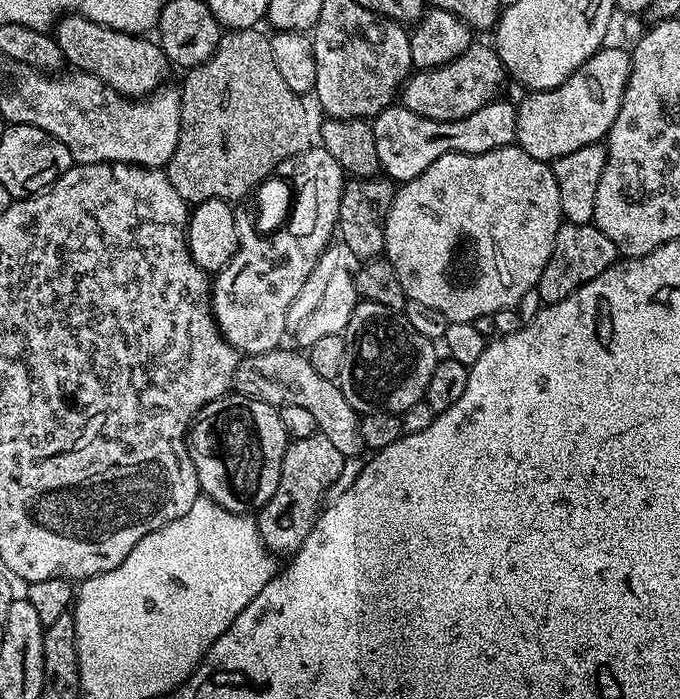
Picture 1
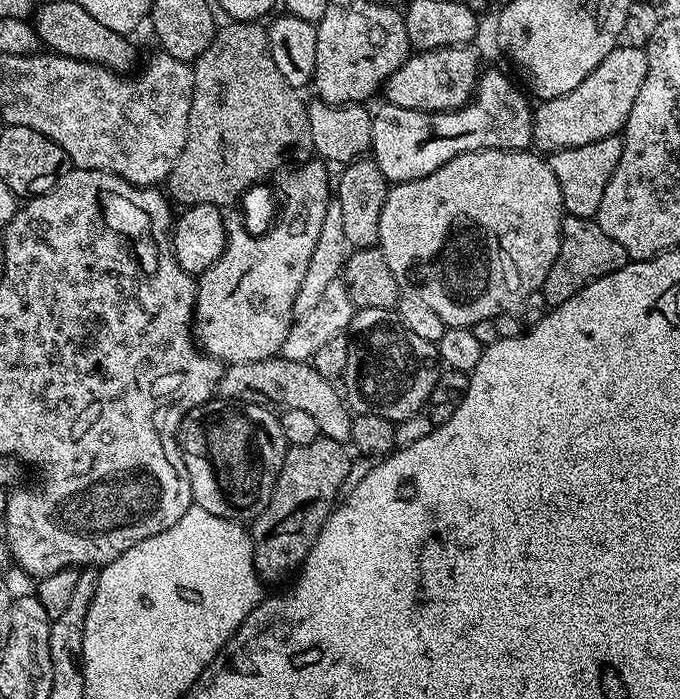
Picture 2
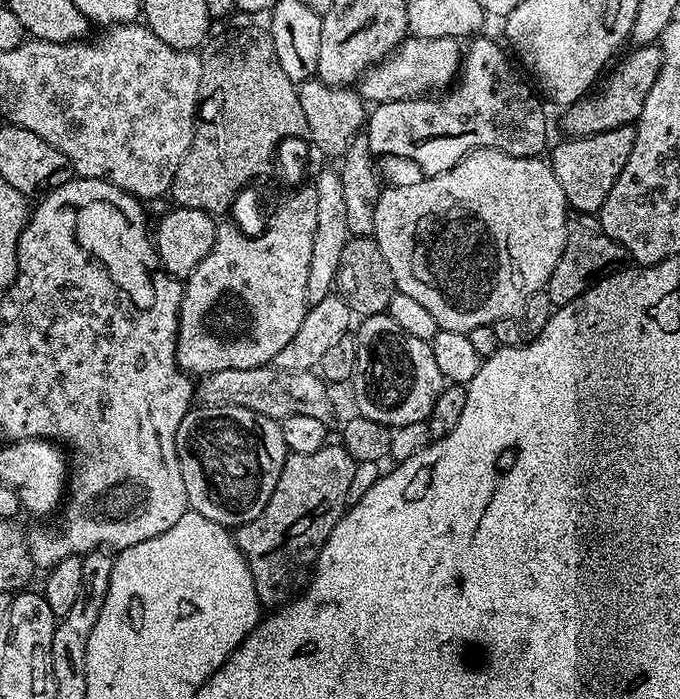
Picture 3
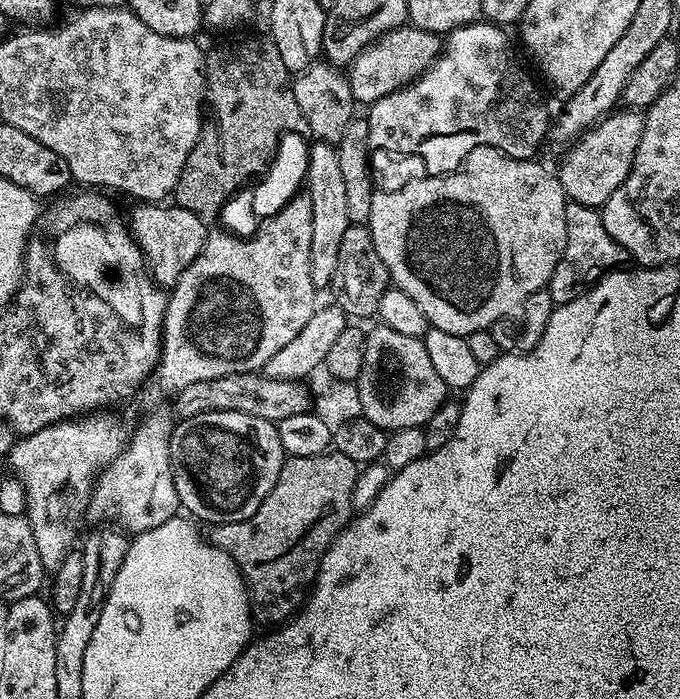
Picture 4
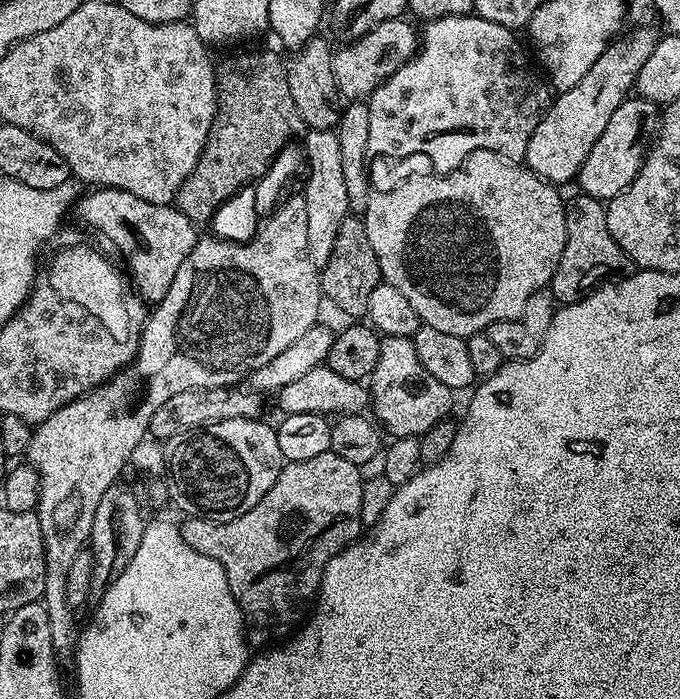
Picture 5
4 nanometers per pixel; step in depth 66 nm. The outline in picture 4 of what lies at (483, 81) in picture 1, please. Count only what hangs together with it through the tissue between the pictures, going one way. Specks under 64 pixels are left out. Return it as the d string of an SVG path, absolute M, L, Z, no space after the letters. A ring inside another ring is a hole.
M405 22L398 28L383 32L347 65L346 75L353 101L357 105L370 106L378 102L378 98L386 98L386 94L392 94L394 90L404 88L419 78L441 54L441 37L430 30L422 30Z

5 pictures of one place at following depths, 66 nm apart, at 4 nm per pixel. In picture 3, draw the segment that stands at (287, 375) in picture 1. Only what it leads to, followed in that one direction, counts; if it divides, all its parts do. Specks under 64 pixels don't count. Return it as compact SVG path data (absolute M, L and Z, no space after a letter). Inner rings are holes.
M265 366L250 370L214 370L201 375L194 388L194 396L205 408L242 406L277 422L285 420L290 414L306 414L328 422L332 416L332 400L328 391L329 385L315 371L299 372Z

